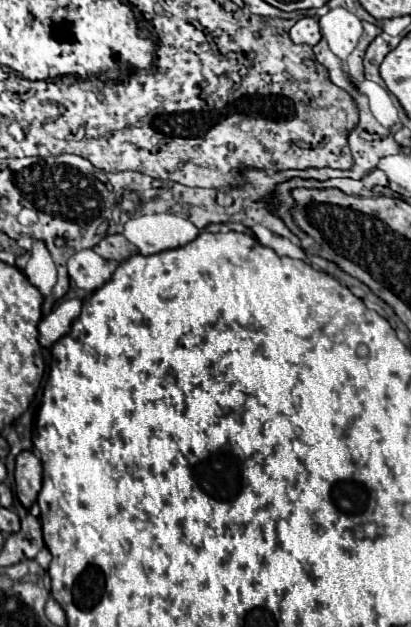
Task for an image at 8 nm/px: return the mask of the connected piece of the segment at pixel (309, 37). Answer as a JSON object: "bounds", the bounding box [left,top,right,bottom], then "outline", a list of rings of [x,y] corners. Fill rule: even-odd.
{"bounds":[289,16,321,46],"outline":[[[305,16],[301,20],[297,20],[291,30],[289,30],[289,36],[295,44],[309,44],[309,46],[315,46],[319,40],[321,40],[321,30],[319,30],[319,22],[317,18],[311,18],[311,16]]]}

